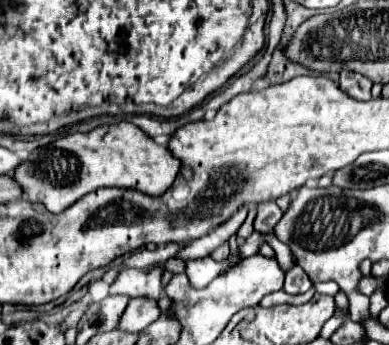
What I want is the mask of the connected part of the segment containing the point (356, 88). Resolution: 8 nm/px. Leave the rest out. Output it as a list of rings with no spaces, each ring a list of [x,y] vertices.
[[[341,70],[341,78],[339,78],[339,88],[349,94],[355,100],[371,100],[371,86],[373,82],[357,72],[351,70]]]

